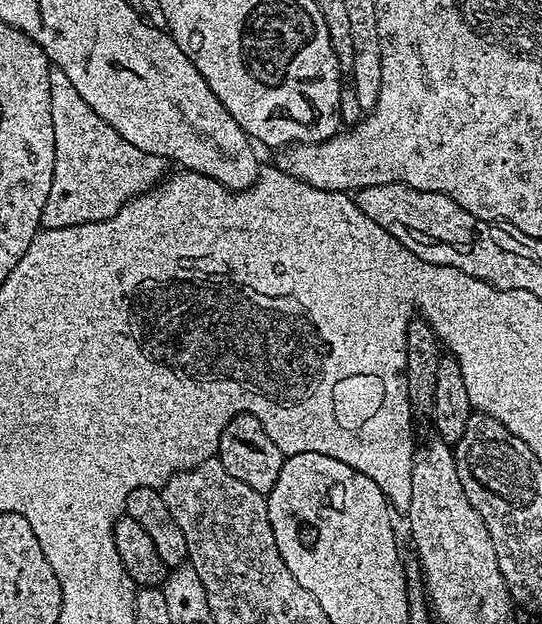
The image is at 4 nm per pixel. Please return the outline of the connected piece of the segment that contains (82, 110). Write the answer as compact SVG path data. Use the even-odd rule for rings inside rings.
M54 68L49 72L49 100L55 137L55 171L51 181L51 191L43 209L42 225L52 230L111 218L127 203L128 198L136 198L148 189L148 154L141 148L129 144L129 140L122 138L104 118L97 116L97 112L93 112L93 108L89 108L89 104L81 100L77 88L73 88L73 84L69 82L69 76Z

